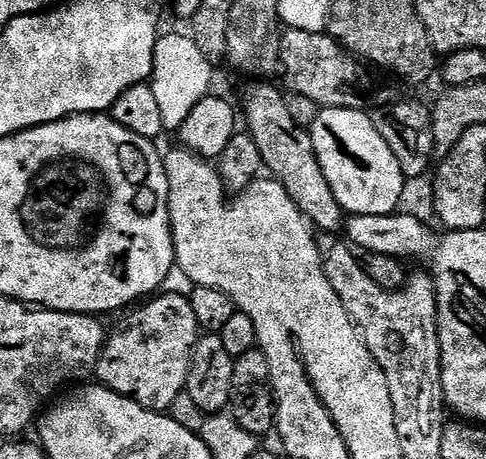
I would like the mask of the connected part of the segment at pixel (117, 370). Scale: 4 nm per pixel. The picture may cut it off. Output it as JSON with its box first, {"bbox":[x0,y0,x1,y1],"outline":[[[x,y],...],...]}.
{"bbox":[96,292,200,414],"outline":[[[174,292],[162,295],[147,299],[119,332],[109,333],[98,360],[96,380],[102,387],[127,396],[149,412],[166,414],[172,402],[186,391],[190,360],[200,339],[200,329],[189,295],[177,296]]]}

